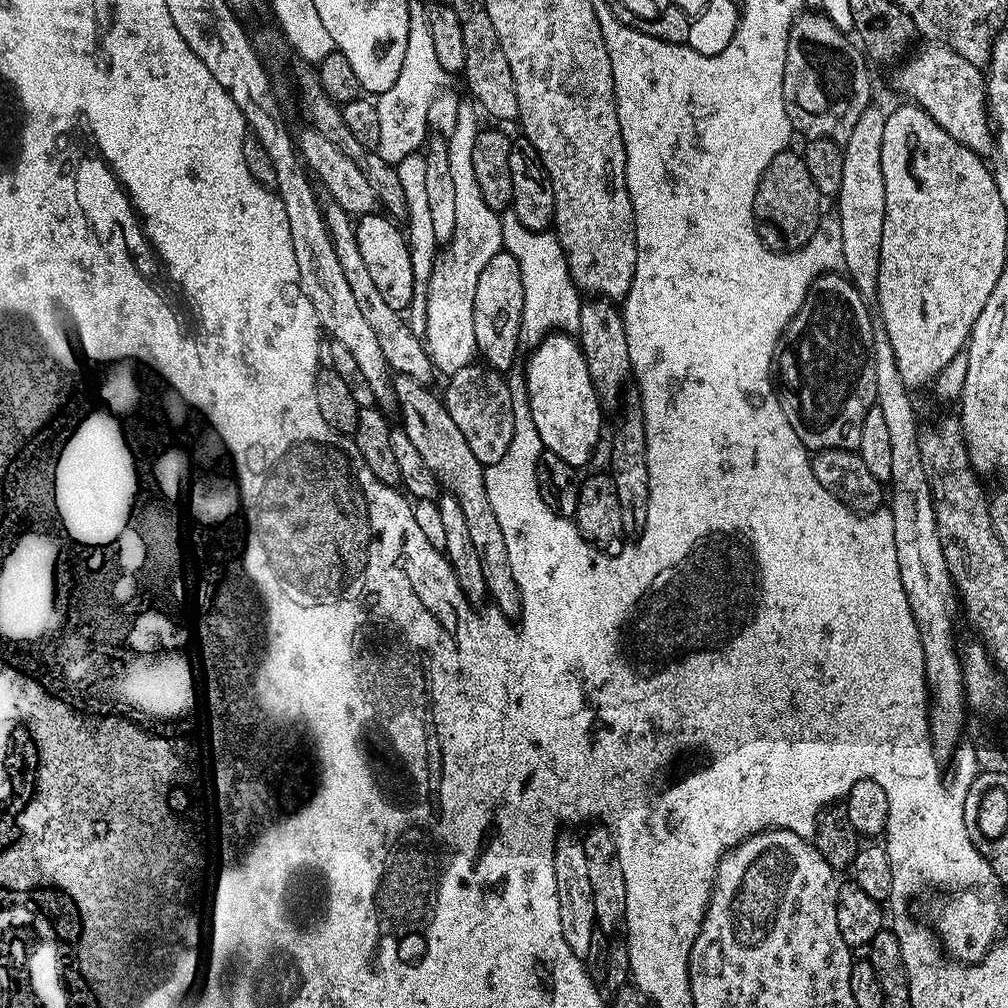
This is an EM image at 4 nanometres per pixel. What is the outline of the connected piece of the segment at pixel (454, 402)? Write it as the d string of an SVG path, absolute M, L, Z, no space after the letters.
M480 362L462 366L453 376L447 377L442 399L450 418L454 418L458 430L462 430L474 458L485 466L497 464L510 450L510 438L514 438L516 429L516 405L512 399L509 381L497 372Z

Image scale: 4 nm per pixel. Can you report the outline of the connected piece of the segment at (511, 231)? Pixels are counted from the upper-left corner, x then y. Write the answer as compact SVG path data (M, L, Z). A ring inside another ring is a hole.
M511 210L505 211L500 217L503 251L514 254L518 261L518 270L522 274L522 322L520 323L520 343L524 346L535 346L545 336L555 332L564 324L564 266L566 254L560 245L555 231L535 232L526 230L522 222Z

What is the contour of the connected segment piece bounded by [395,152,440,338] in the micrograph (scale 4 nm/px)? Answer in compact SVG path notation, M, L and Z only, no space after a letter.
M421 153L406 156L395 165L398 180L402 185L407 202L408 219L406 221L406 239L411 256L412 296L406 309L406 319L411 330L419 337L423 337L426 330L426 296L429 294L430 274L437 262L440 245L434 238L431 222L430 205L427 204L426 162Z

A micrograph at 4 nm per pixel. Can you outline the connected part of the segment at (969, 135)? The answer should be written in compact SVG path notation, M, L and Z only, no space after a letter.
M943 46L928 47L932 48L922 49L917 56L909 55L899 65L901 68L896 80L901 90L908 95L905 97L926 109L930 118L934 118L934 122L938 122L938 126L942 126L950 138L975 152L991 153L994 148L994 132L988 114L985 73L977 65L966 62L966 58L954 54L954 50Z

